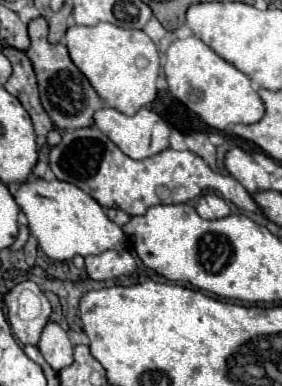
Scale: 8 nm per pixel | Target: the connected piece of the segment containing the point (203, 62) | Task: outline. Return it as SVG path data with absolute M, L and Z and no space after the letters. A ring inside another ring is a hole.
M196 36L176 40L170 44L170 48L166 50L164 74L168 90L174 98L186 104L192 112L196 112L208 126L212 126L212 129L226 135L236 135L232 134L232 126L258 122L266 114L266 106L260 102L258 96L258 90L262 86L250 82L248 76L236 70L230 62L222 60L210 46L206 46Z

